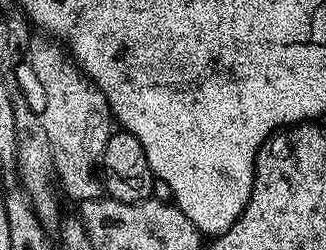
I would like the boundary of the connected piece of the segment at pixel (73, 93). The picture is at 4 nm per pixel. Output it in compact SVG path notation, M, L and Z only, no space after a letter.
M36 41L30 47L29 66L31 64L31 70L43 89L41 113L45 132L49 132L49 144L53 148L58 185L61 190L63 185L64 195L67 193L75 198L76 203L81 203L100 197L101 178L97 167L105 152L105 144L113 133L113 115L105 96L76 65L70 53L58 41L47 41L51 42Z

